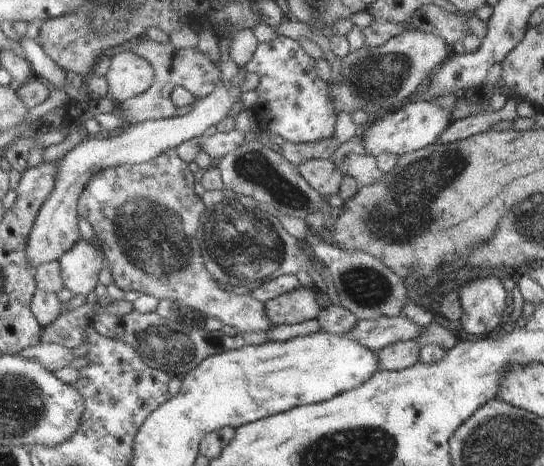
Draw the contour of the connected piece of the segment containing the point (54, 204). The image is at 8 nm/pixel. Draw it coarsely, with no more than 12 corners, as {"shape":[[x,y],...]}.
{"shape":[[239,67],[192,113],[86,137],[61,159],[26,255],[59,261],[80,241],[79,199],[97,171],[141,164],[228,117]]}

